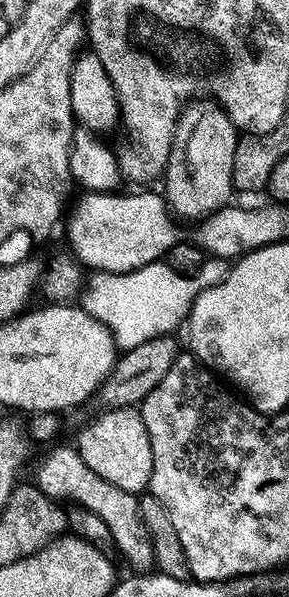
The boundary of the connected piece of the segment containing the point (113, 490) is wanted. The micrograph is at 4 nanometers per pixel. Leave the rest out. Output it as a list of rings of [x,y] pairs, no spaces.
[[[75,446],[56,447],[36,467],[35,486],[40,491],[57,501],[73,499],[83,510],[89,511],[97,520],[100,519],[108,526],[116,547],[128,558],[131,570],[136,573],[148,573],[153,570],[154,556],[152,543],[146,534],[146,524],[140,513],[140,504],[137,496],[131,491],[123,491],[110,481],[98,477],[94,469],[90,469],[82,461],[79,450]]]

